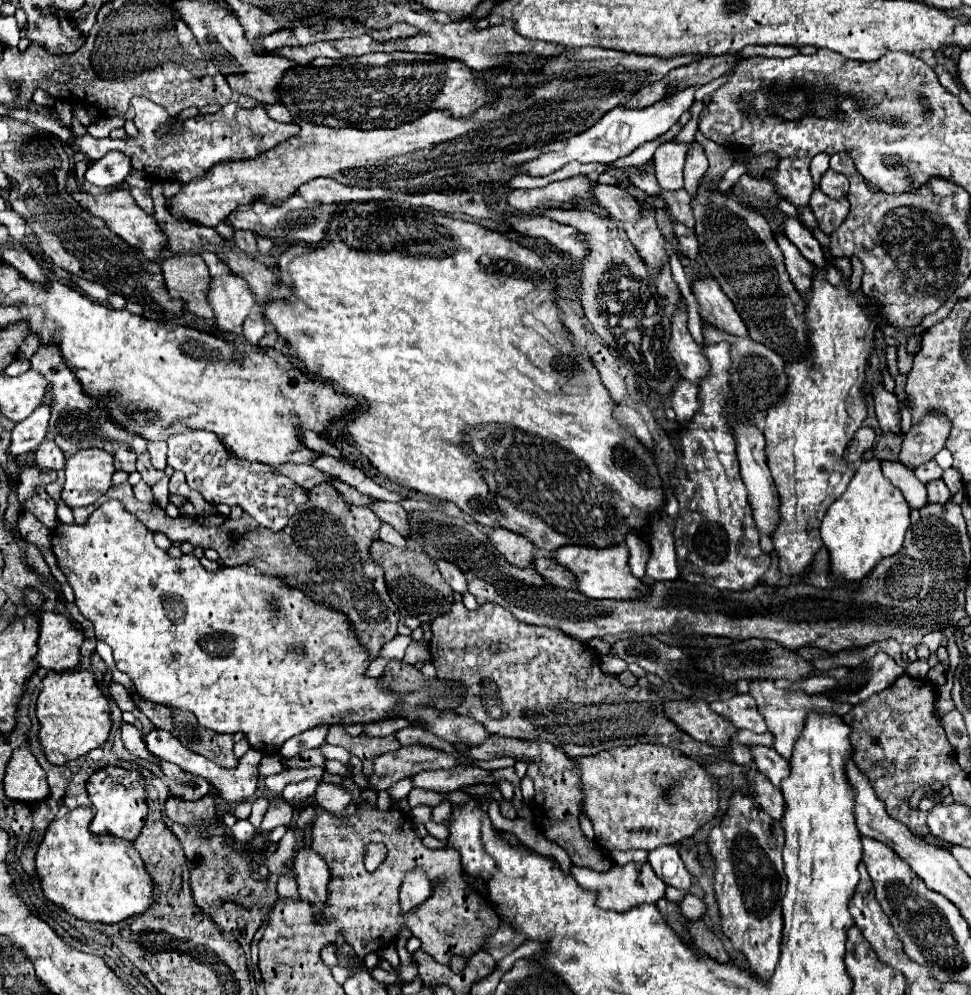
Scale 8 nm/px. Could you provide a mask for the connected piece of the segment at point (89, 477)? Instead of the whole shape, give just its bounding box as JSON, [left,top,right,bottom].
[62,448,114,506]

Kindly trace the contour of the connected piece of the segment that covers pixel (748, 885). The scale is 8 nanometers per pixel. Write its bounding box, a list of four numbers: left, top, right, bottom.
[710,794,786,978]

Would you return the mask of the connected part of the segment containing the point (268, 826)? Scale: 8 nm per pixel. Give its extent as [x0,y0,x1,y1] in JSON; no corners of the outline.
[260,798,292,834]

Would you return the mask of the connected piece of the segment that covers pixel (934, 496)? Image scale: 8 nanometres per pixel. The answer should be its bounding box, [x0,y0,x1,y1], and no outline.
[926,480,950,504]

